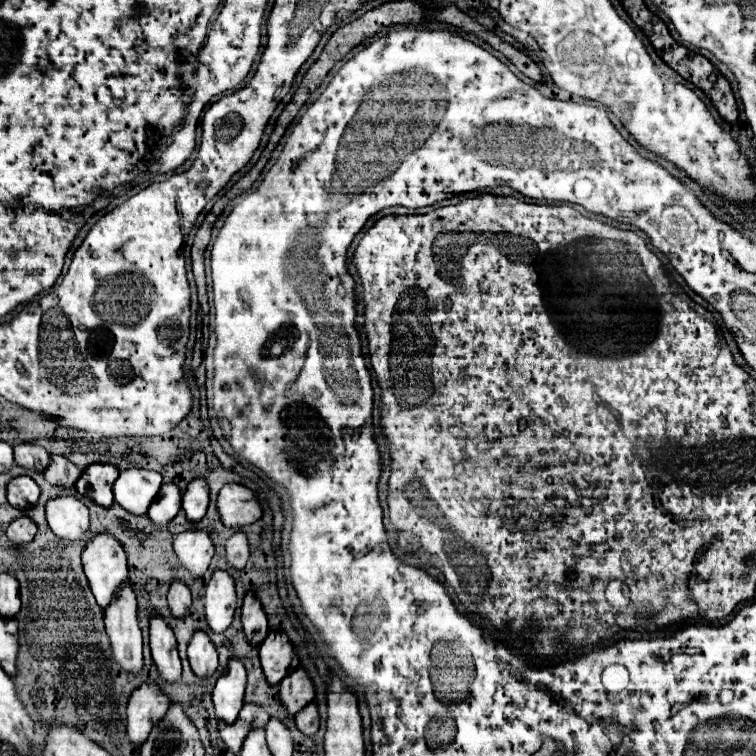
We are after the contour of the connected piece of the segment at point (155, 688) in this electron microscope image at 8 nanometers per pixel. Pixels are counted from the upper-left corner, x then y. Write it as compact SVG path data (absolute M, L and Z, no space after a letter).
M144 682L138 686L128 702L128 736L138 746L148 738L152 726L164 718L168 710L168 696L156 682Z

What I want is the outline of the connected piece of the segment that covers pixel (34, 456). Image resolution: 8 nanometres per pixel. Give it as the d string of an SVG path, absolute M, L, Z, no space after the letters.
M18 444L18 446L14 446L14 460L16 460L16 464L20 464L24 468L44 472L50 456L38 444Z

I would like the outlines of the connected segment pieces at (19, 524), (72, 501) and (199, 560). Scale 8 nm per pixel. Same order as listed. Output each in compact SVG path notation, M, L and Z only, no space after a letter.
M20 516L16 518L10 526L8 526L8 538L14 542L14 544L26 544L30 540L34 540L34 534L36 534L38 526L36 522L32 522L28 516Z
M74 496L50 498L46 502L46 520L60 538L78 540L88 534L88 508Z
M186 530L176 534L174 552L178 554L182 566L190 570L196 578L204 576L208 564L214 556L214 544L208 530Z

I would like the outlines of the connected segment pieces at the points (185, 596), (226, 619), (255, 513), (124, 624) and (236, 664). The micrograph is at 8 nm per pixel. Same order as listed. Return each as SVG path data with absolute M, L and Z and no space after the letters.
M174 580L168 590L168 604L176 618L182 618L190 608L190 590L182 580Z
M216 570L206 586L206 620L214 632L224 632L234 618L236 612L236 588L234 578Z
M226 484L218 494L220 520L230 528L242 528L262 518L256 494L242 484Z
M128 582L120 584L112 602L104 608L104 624L116 662L138 674L142 670L142 632L136 616L136 594Z
M232 658L212 692L216 716L220 720L224 722L236 720L240 708L244 706L244 688L246 688L246 668L242 660Z

